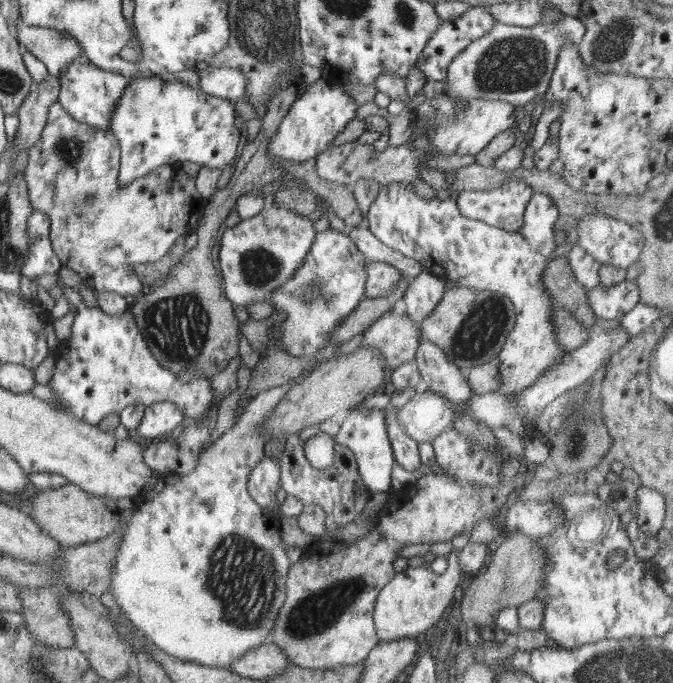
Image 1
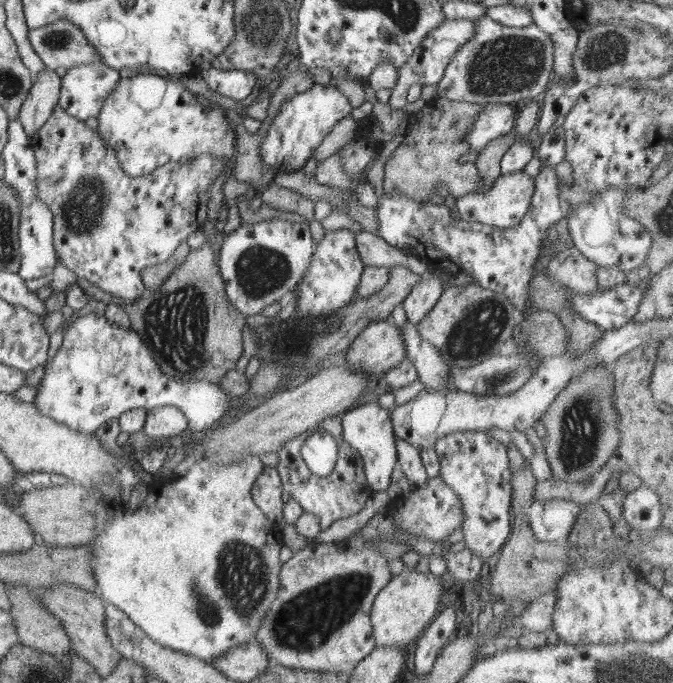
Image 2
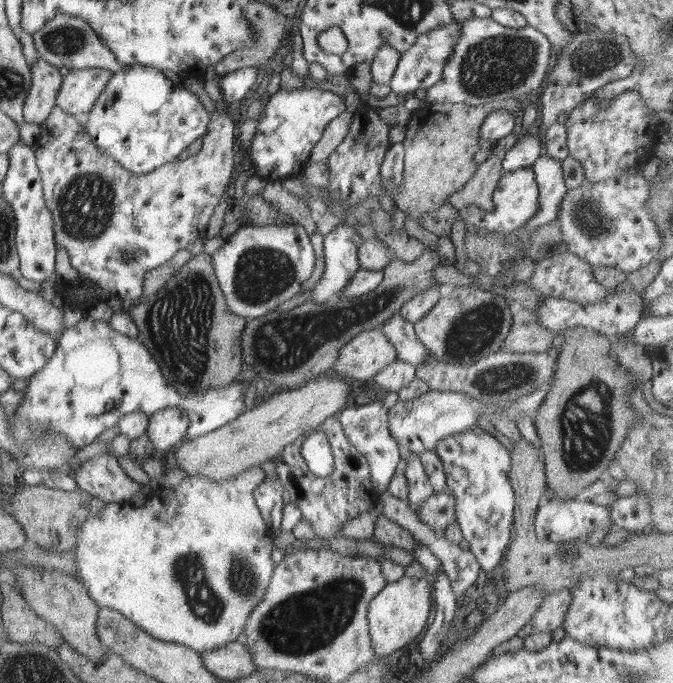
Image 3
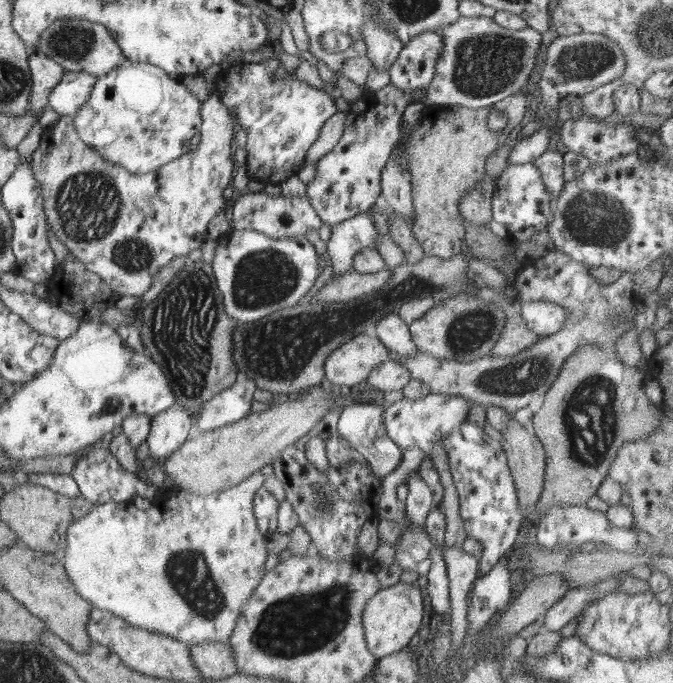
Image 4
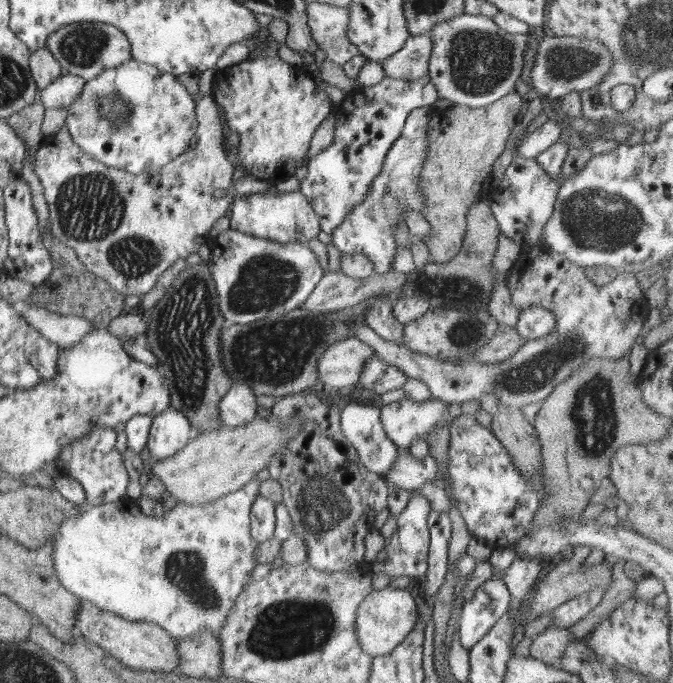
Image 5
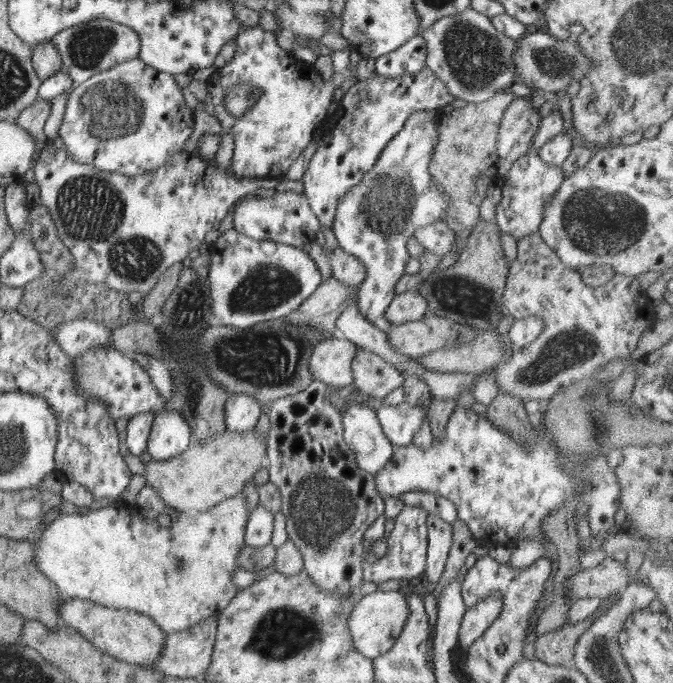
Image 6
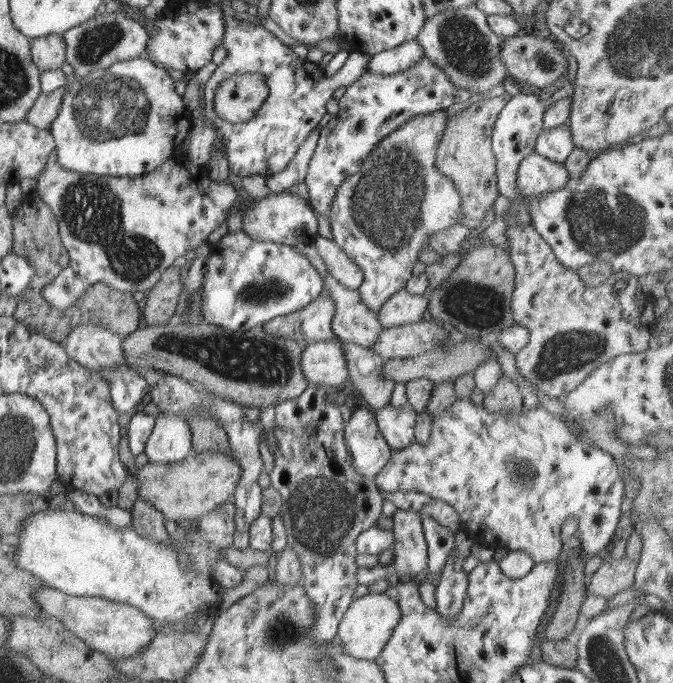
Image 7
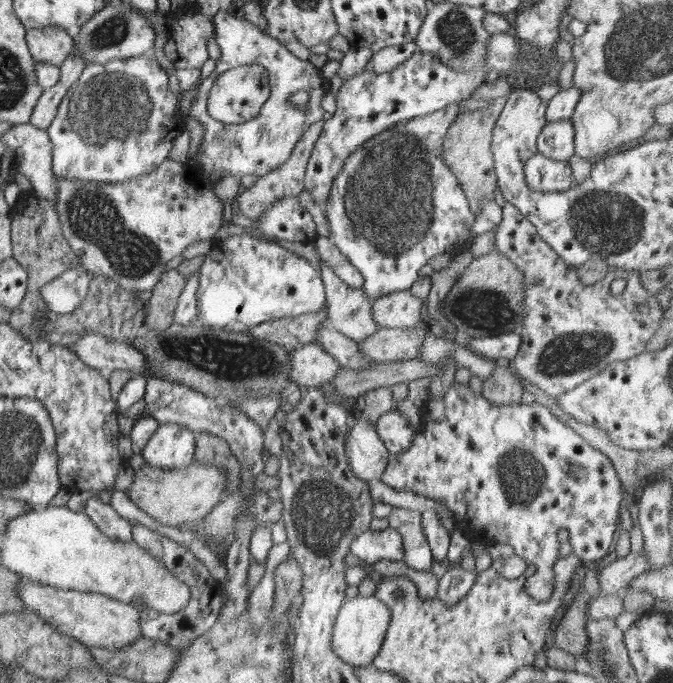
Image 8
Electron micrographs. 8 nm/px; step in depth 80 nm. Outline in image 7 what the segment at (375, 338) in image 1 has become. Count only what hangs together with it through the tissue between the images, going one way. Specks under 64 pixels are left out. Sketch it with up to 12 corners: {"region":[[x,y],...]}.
{"region":[[341,340],[316,341],[300,357],[310,385],[350,383]]}

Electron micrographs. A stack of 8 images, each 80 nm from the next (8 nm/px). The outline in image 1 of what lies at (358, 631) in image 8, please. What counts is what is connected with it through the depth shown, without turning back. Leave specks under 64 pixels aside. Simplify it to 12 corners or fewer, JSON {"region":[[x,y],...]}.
{"region":[[406,568],[380,590],[380,641],[438,626],[462,569]]}

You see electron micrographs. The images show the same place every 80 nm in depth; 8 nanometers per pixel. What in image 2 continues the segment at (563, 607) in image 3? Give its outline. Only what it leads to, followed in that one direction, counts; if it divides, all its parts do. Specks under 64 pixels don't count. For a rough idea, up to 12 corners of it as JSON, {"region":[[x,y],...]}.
{"region":[[554,591],[529,602],[520,615],[526,631],[553,628]]}

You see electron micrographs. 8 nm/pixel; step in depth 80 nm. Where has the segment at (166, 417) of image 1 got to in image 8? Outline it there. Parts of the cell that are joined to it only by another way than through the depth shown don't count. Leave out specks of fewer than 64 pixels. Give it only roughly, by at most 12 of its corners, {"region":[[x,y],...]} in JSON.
{"region":[[159,424],[146,464],[178,469],[195,461],[196,433]]}

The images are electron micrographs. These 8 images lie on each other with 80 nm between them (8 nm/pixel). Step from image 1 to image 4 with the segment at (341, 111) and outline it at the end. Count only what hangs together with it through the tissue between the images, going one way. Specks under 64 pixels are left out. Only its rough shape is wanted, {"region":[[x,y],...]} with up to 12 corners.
{"region":[[275,56],[229,66],[216,95],[248,135],[248,178],[297,174],[338,100],[273,80]]}

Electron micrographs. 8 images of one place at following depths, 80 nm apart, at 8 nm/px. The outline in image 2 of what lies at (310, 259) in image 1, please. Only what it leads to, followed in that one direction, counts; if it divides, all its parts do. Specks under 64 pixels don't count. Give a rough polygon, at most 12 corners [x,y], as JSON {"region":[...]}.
{"region":[[349,229],[325,231],[294,314],[328,316],[356,296],[365,264]]}

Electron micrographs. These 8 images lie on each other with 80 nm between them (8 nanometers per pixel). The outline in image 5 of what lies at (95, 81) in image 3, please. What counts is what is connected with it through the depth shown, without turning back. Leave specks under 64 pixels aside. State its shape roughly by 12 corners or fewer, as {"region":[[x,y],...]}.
{"region":[[64,73],[38,95],[45,108],[69,106],[86,86]]}

